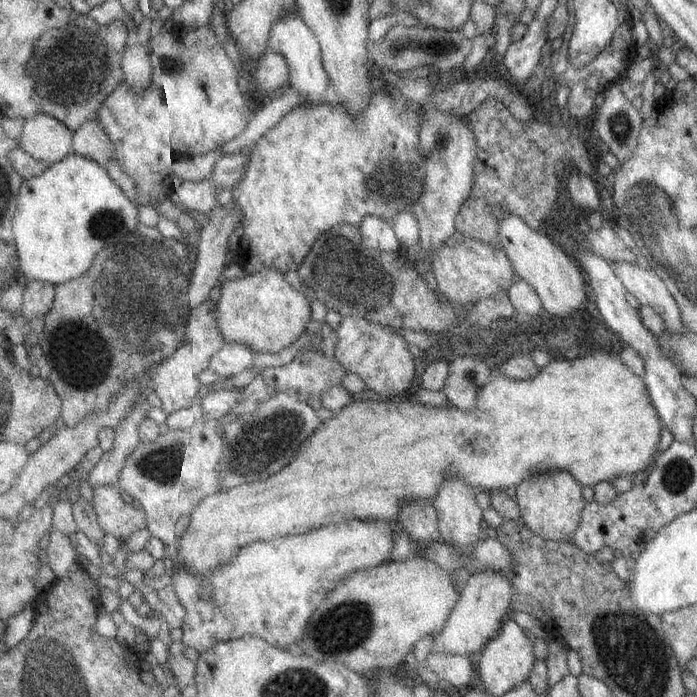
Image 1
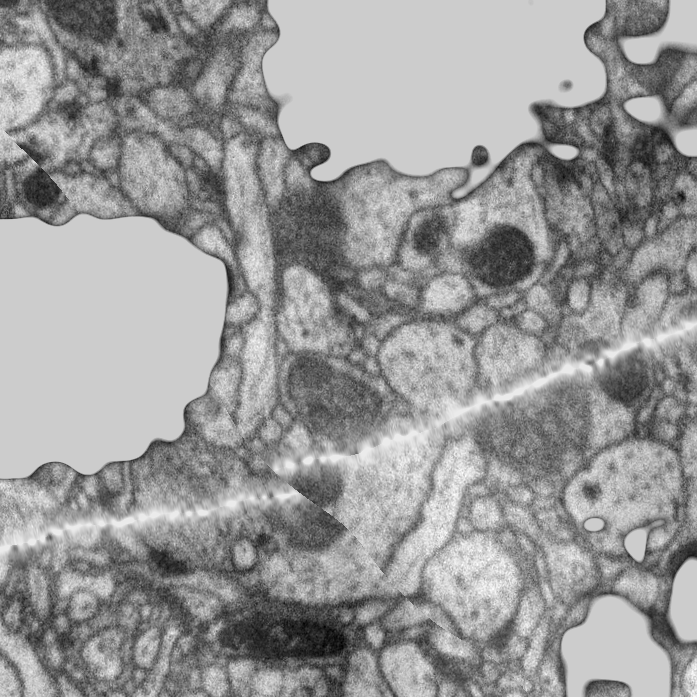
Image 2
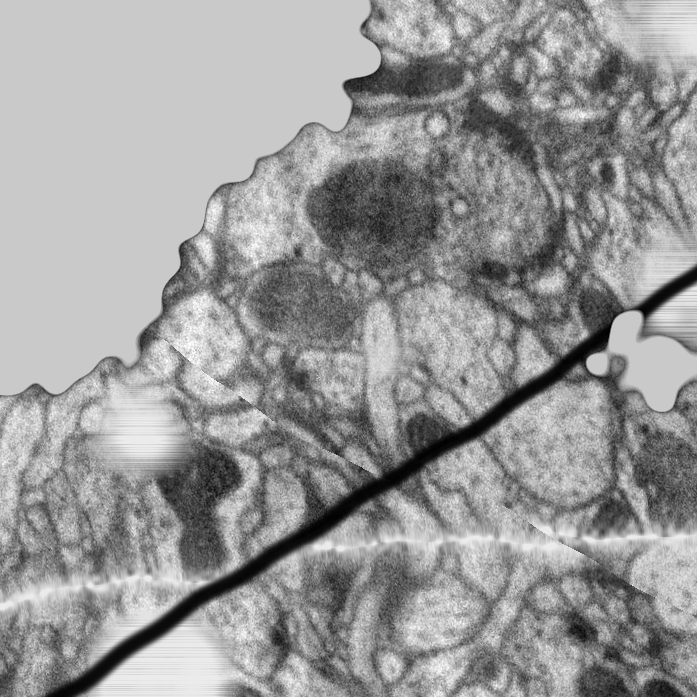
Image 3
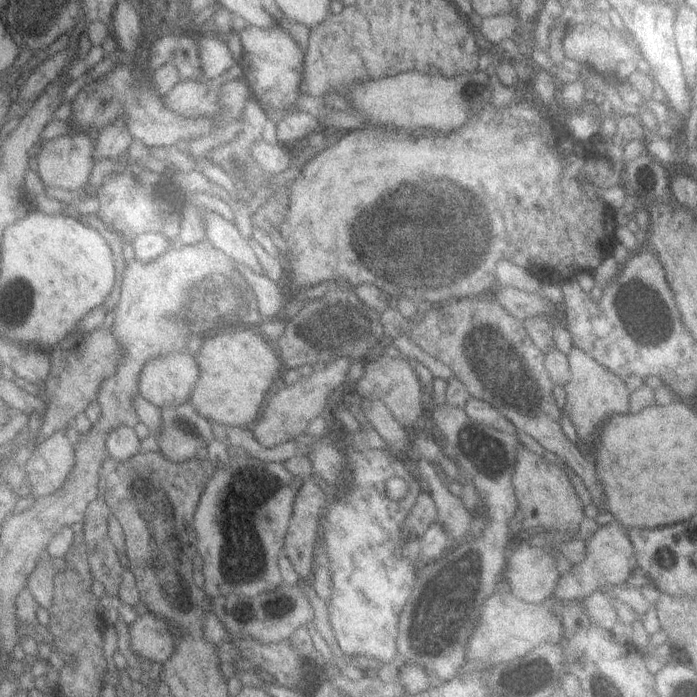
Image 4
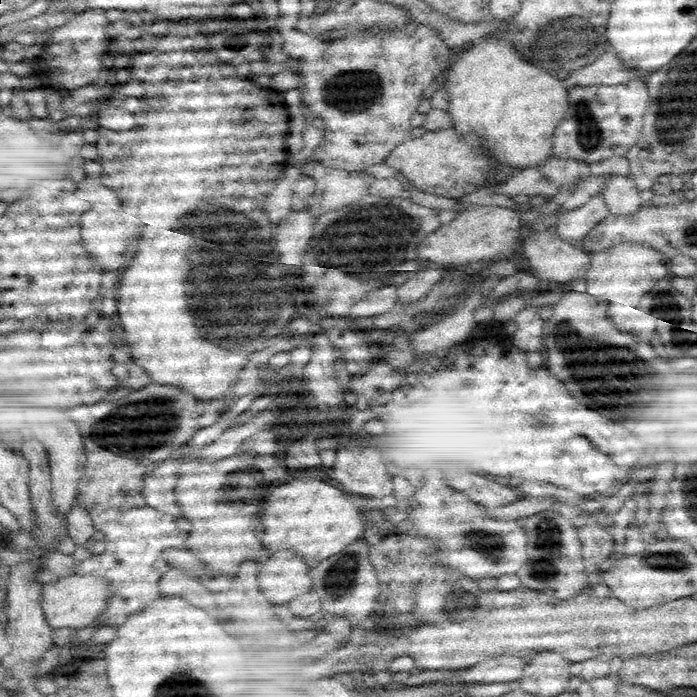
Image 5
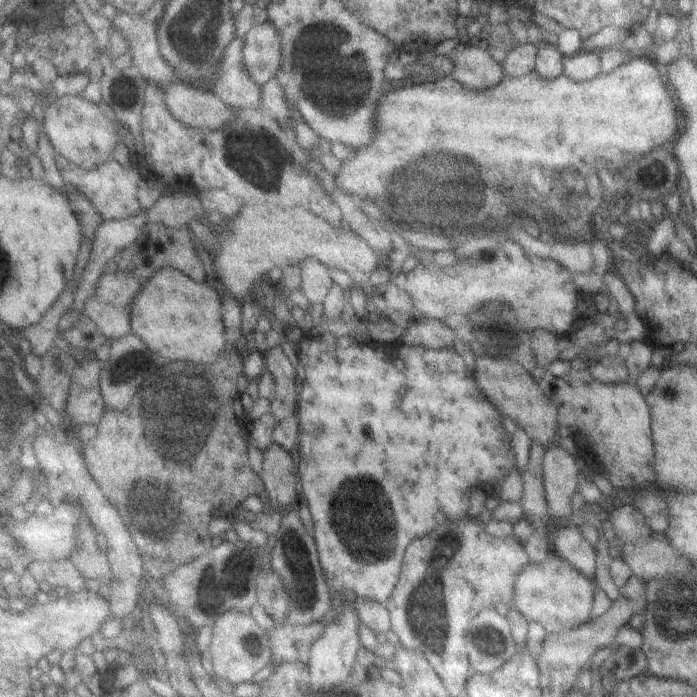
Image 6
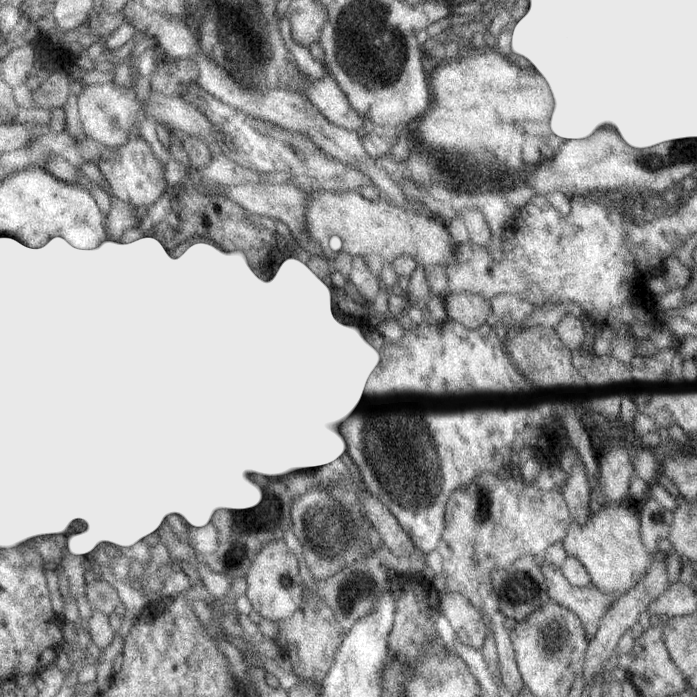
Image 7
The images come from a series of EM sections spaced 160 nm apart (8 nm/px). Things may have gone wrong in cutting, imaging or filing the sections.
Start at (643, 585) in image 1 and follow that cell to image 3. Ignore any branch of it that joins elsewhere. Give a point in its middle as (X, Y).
(679, 578)

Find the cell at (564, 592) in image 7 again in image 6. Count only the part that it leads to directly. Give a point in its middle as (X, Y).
(563, 654)

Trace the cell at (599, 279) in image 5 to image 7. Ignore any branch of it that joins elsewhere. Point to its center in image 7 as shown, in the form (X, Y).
(608, 546)

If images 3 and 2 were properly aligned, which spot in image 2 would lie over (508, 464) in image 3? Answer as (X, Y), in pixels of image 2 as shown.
(117, 210)

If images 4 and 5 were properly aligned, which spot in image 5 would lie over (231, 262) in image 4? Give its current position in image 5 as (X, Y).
(201, 478)

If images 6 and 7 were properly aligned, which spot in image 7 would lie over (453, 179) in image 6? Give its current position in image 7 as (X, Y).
(482, 152)

